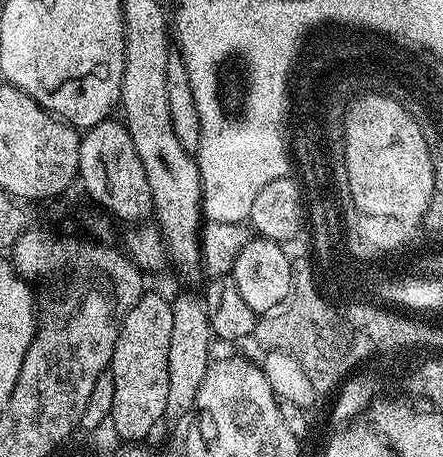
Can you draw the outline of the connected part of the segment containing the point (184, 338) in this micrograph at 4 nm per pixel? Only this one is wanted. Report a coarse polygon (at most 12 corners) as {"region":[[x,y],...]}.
{"region":[[199,295],[171,297],[168,416],[191,413],[214,359]]}

